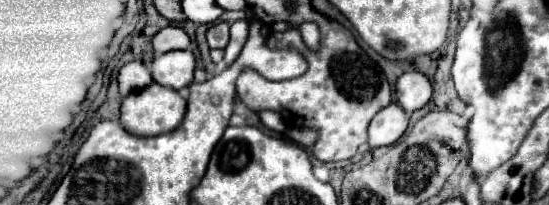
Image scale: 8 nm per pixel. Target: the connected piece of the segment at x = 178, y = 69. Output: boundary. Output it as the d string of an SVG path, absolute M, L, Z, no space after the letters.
M175 50L153 60L151 76L157 84L181 90L193 82L195 56L191 50Z

